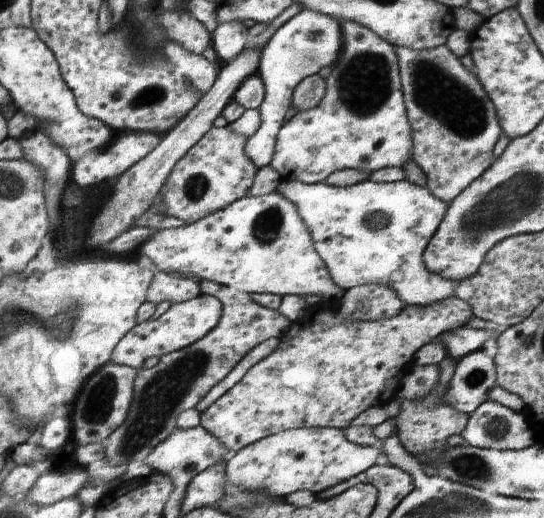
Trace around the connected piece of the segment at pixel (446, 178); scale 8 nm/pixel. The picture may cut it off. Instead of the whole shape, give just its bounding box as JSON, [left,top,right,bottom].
[396,45,501,204]

